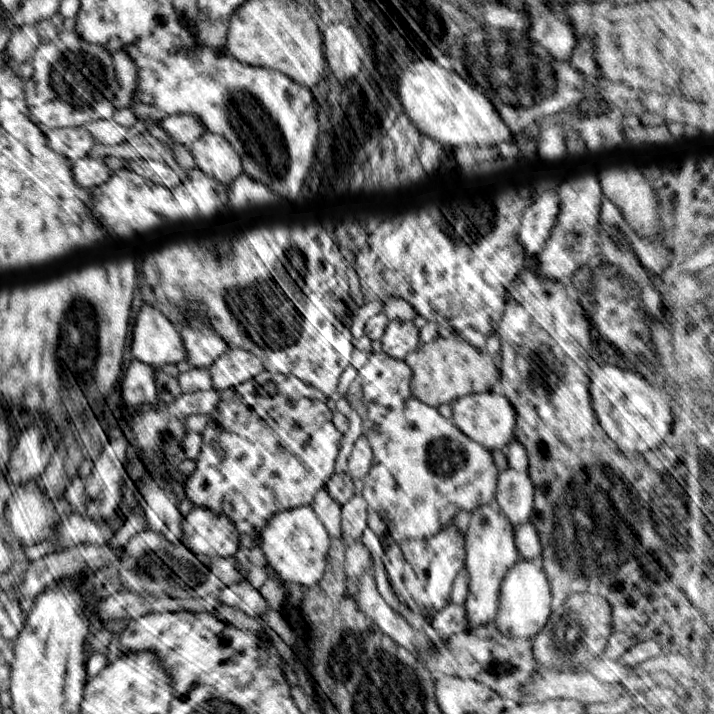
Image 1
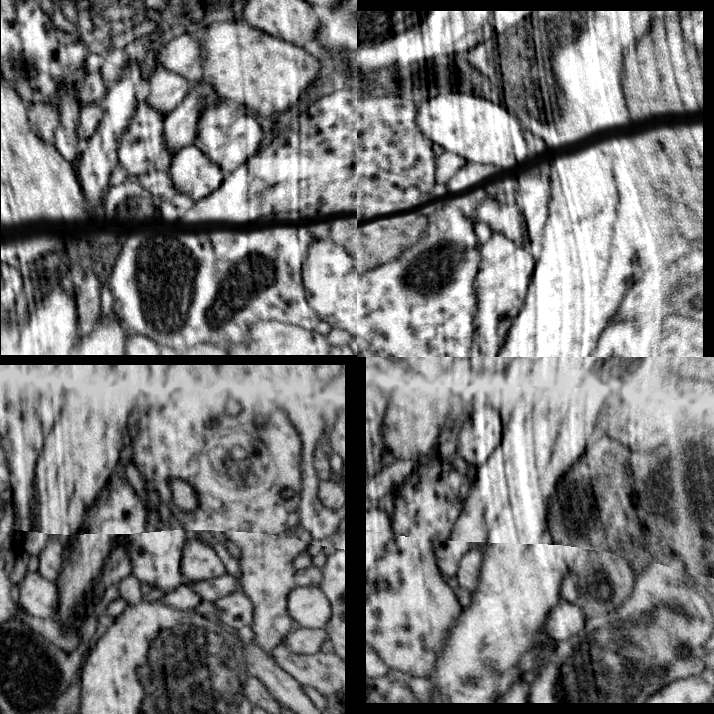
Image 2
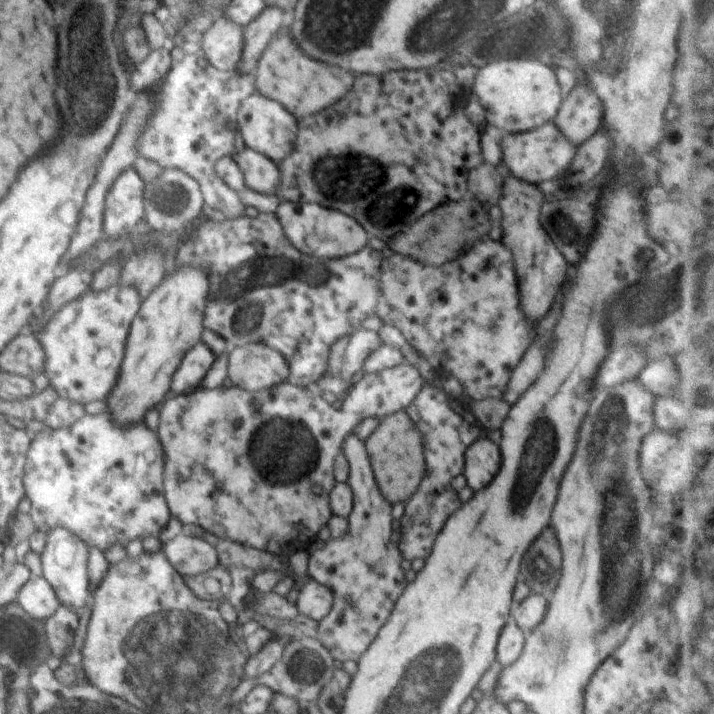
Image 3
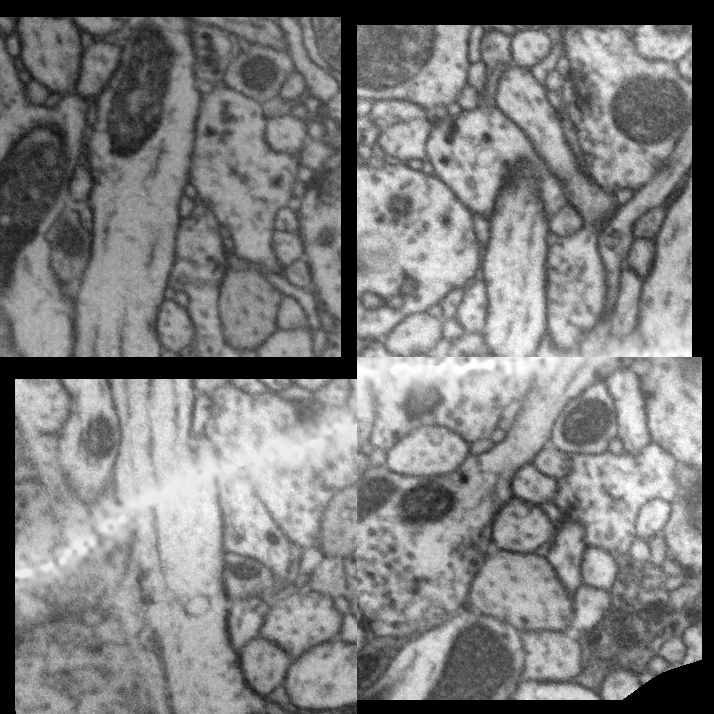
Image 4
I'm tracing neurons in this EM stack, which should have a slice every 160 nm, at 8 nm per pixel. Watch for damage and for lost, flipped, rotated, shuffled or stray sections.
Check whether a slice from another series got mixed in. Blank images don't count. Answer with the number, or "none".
none

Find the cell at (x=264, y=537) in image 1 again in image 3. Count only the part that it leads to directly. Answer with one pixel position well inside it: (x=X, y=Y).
(x=315, y=602)

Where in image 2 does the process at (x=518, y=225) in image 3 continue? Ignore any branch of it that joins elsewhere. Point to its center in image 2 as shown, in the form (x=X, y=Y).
(x=505, y=276)

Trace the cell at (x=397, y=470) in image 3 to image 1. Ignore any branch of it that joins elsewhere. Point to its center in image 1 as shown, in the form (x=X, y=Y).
(x=448, y=367)

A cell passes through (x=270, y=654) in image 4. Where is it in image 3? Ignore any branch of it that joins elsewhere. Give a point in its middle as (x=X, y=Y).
(x=579, y=118)

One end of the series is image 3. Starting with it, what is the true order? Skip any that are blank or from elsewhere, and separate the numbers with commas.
3, 4, 2, 1

